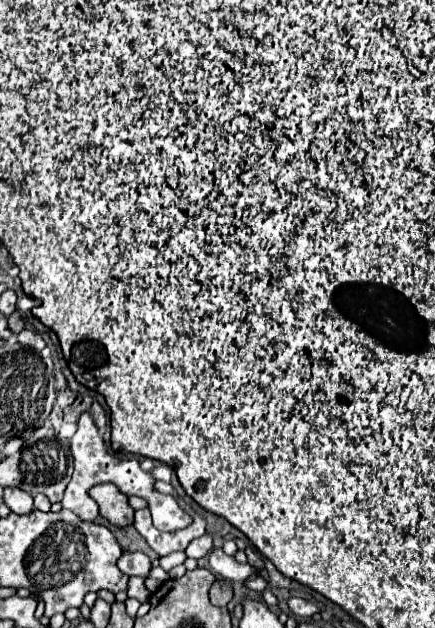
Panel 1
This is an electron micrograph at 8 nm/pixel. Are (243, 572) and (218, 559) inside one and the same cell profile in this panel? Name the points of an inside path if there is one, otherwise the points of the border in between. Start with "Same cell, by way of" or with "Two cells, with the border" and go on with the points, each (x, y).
Same cell, by way of (231, 570)

